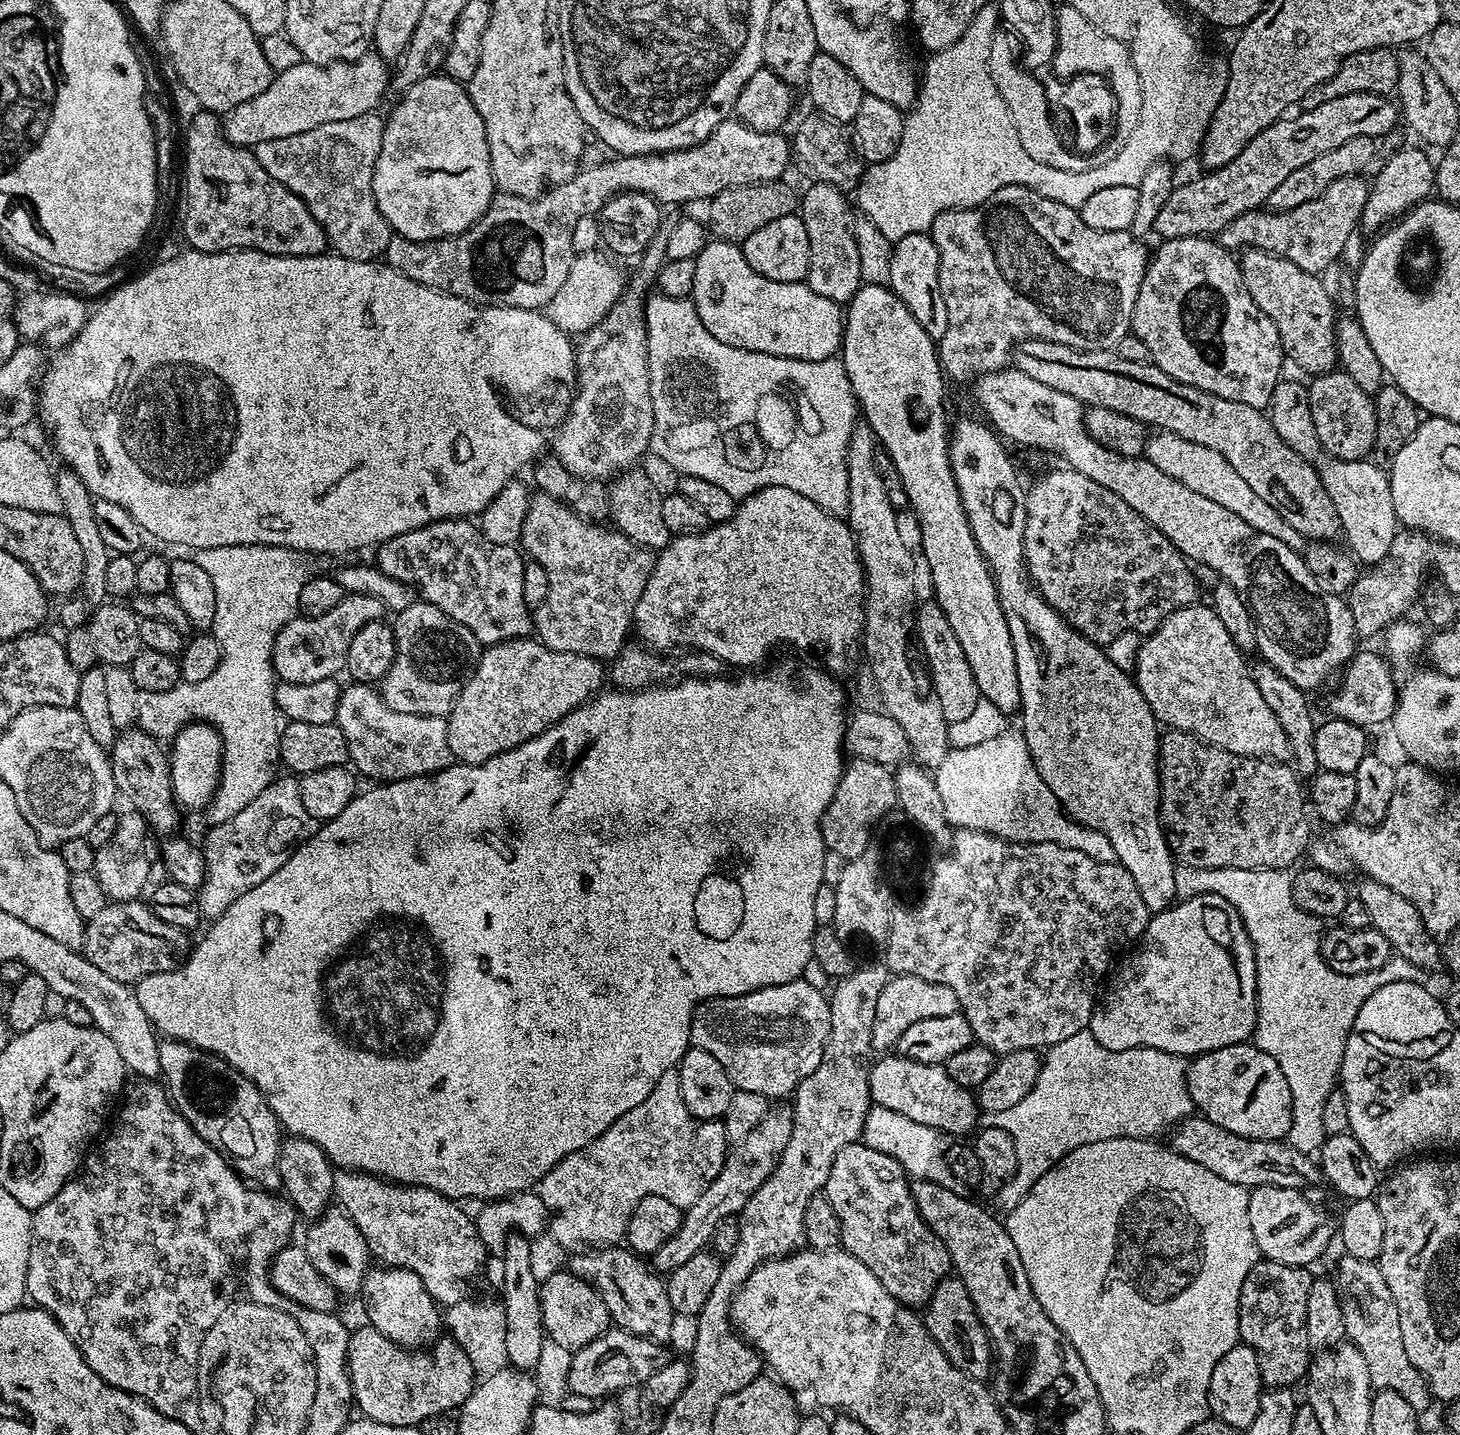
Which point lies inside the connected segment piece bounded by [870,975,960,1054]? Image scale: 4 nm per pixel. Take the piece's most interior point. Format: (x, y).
(904, 1000)

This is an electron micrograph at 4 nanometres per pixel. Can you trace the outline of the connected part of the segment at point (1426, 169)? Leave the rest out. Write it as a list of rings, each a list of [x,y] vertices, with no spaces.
[[[1400,148],[1393,156],[1391,153],[1384,165],[1371,177],[1366,206],[1362,206],[1359,227],[1361,233],[1379,233],[1389,222],[1412,211],[1416,205],[1423,204],[1433,195],[1436,187],[1436,164],[1423,152],[1425,149],[1420,148]]]

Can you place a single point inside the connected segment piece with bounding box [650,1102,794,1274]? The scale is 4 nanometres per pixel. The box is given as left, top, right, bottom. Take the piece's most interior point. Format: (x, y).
(751, 1160)

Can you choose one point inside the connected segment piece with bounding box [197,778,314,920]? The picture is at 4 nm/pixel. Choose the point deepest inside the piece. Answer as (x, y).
(240, 854)

